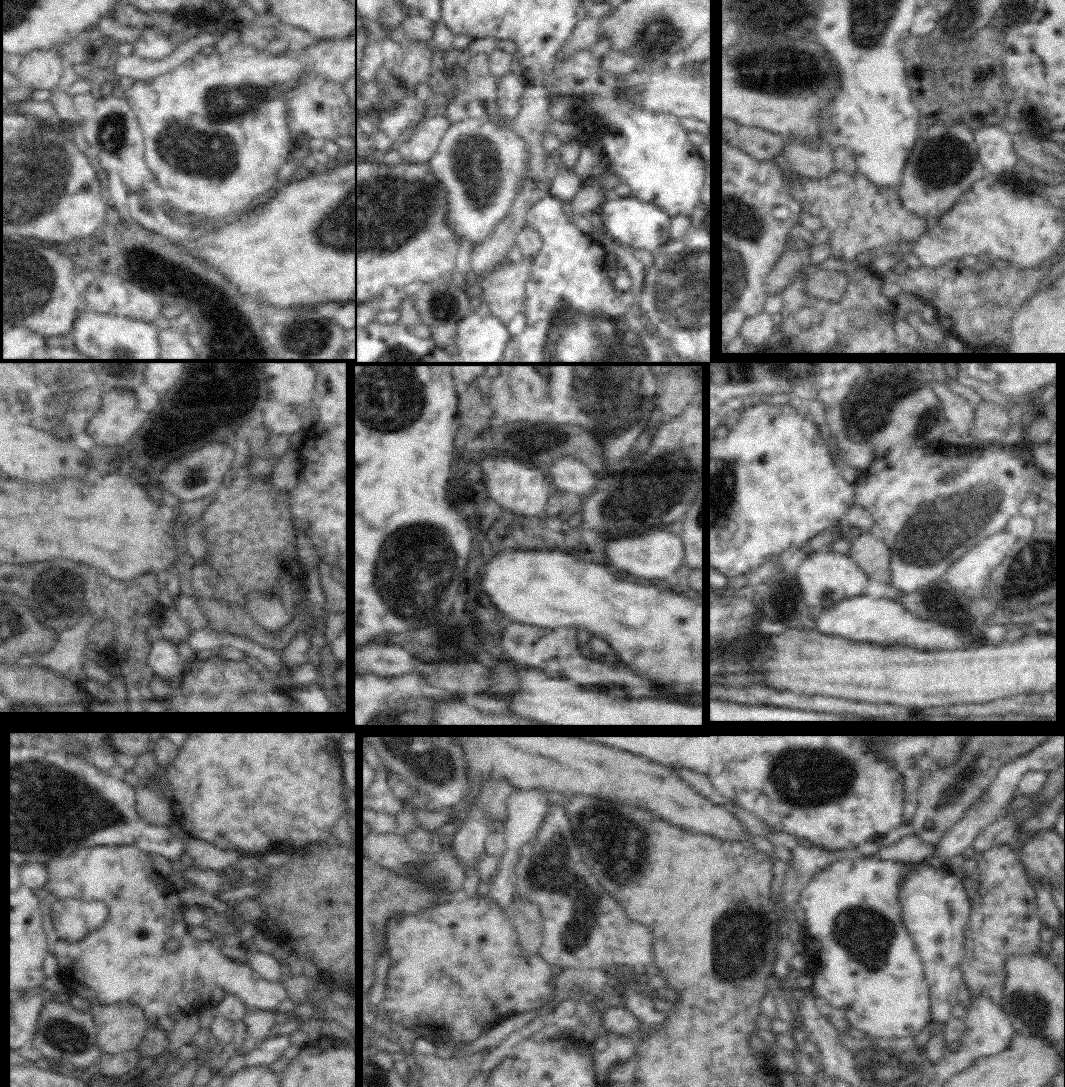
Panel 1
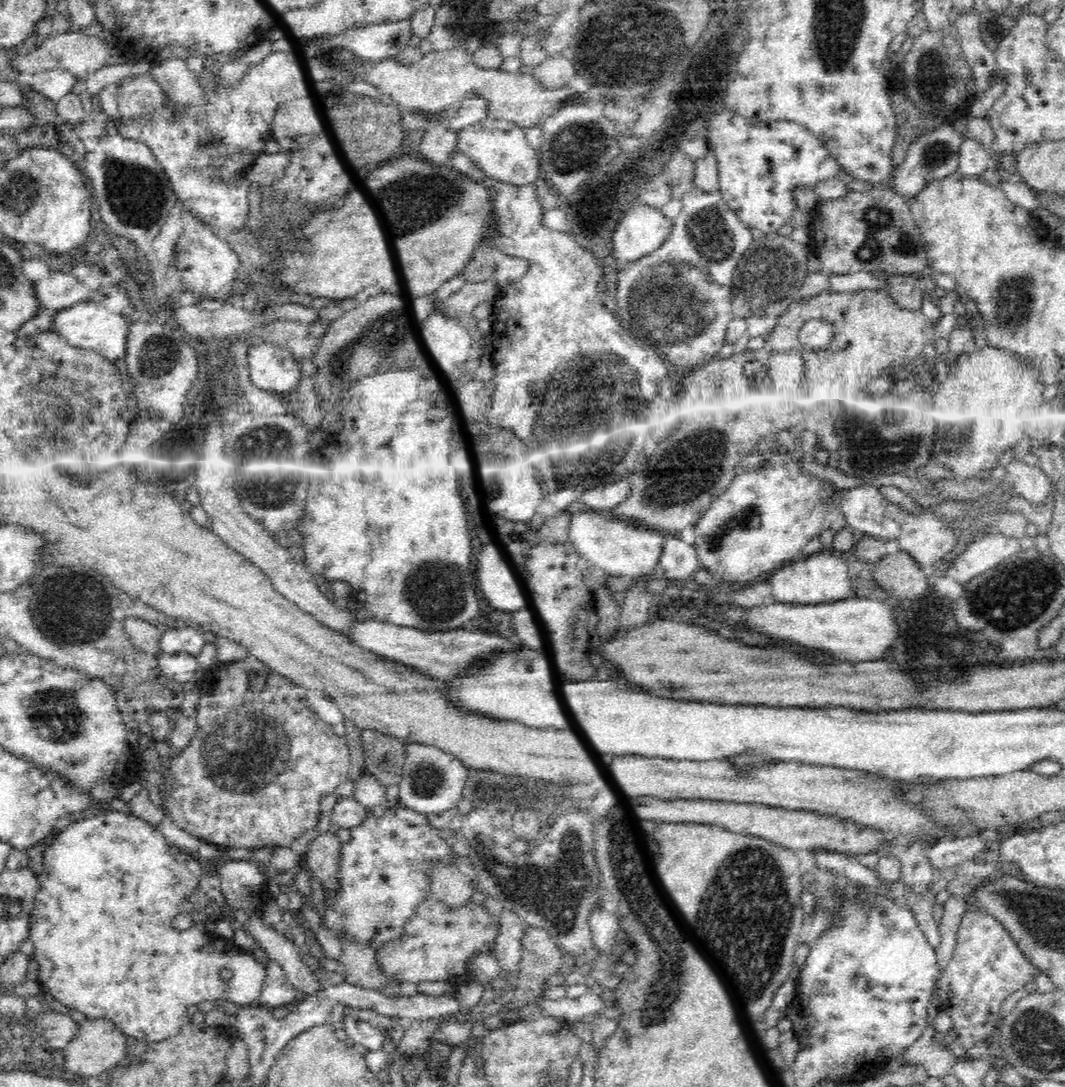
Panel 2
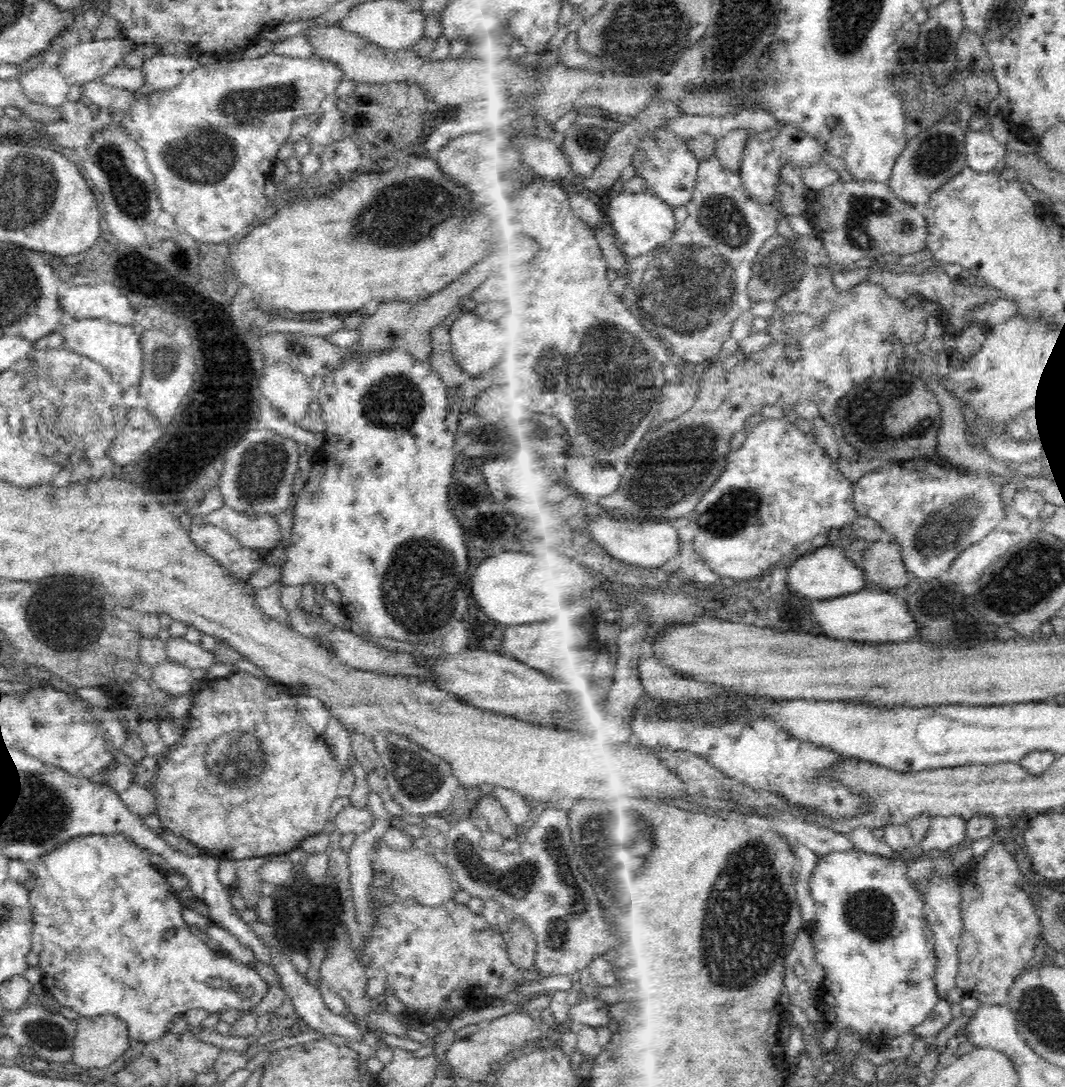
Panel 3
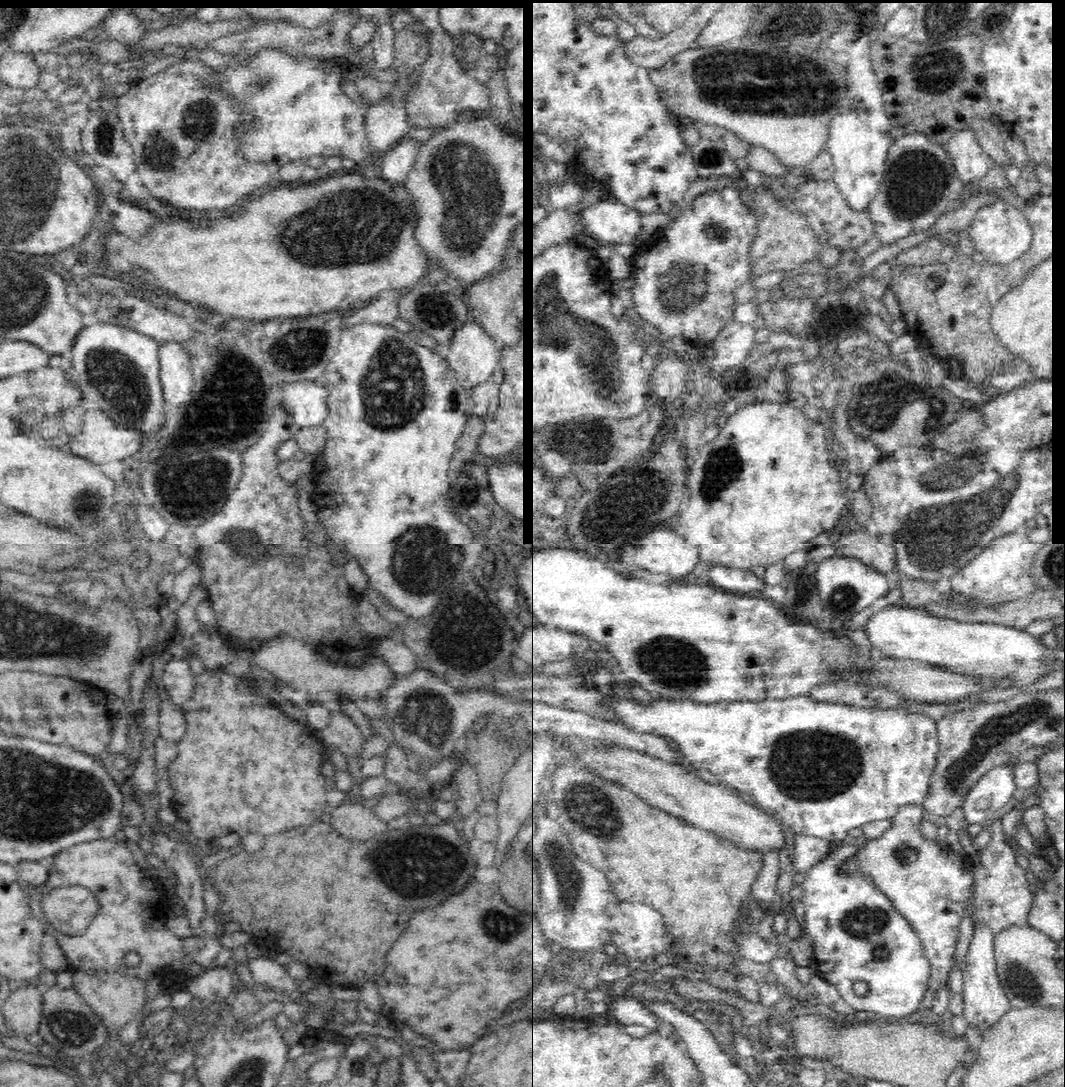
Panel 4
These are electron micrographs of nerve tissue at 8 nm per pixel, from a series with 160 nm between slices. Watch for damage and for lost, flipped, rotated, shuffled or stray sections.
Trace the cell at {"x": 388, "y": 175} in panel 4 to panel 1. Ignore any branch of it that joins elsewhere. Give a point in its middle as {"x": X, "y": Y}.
{"x": 428, "y": 133}

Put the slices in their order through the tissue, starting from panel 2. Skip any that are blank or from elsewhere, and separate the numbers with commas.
2, 3, 1, 4

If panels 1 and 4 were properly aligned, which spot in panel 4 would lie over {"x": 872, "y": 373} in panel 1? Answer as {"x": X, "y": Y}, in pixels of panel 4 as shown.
{"x": 868, "y": 379}

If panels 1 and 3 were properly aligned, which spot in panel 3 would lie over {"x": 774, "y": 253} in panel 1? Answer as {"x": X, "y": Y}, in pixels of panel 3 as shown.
{"x": 762, "y": 256}

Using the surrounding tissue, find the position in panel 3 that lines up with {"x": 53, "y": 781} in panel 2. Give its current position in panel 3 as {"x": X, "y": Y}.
{"x": 45, "y": 789}

